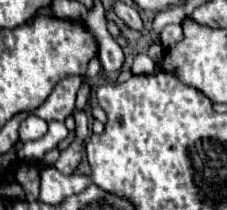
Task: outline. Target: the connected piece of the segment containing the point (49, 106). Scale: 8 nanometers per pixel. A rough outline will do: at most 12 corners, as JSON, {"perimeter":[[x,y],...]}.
{"perimeter":[[83,76],[61,80],[35,114],[63,122],[75,110]]}

